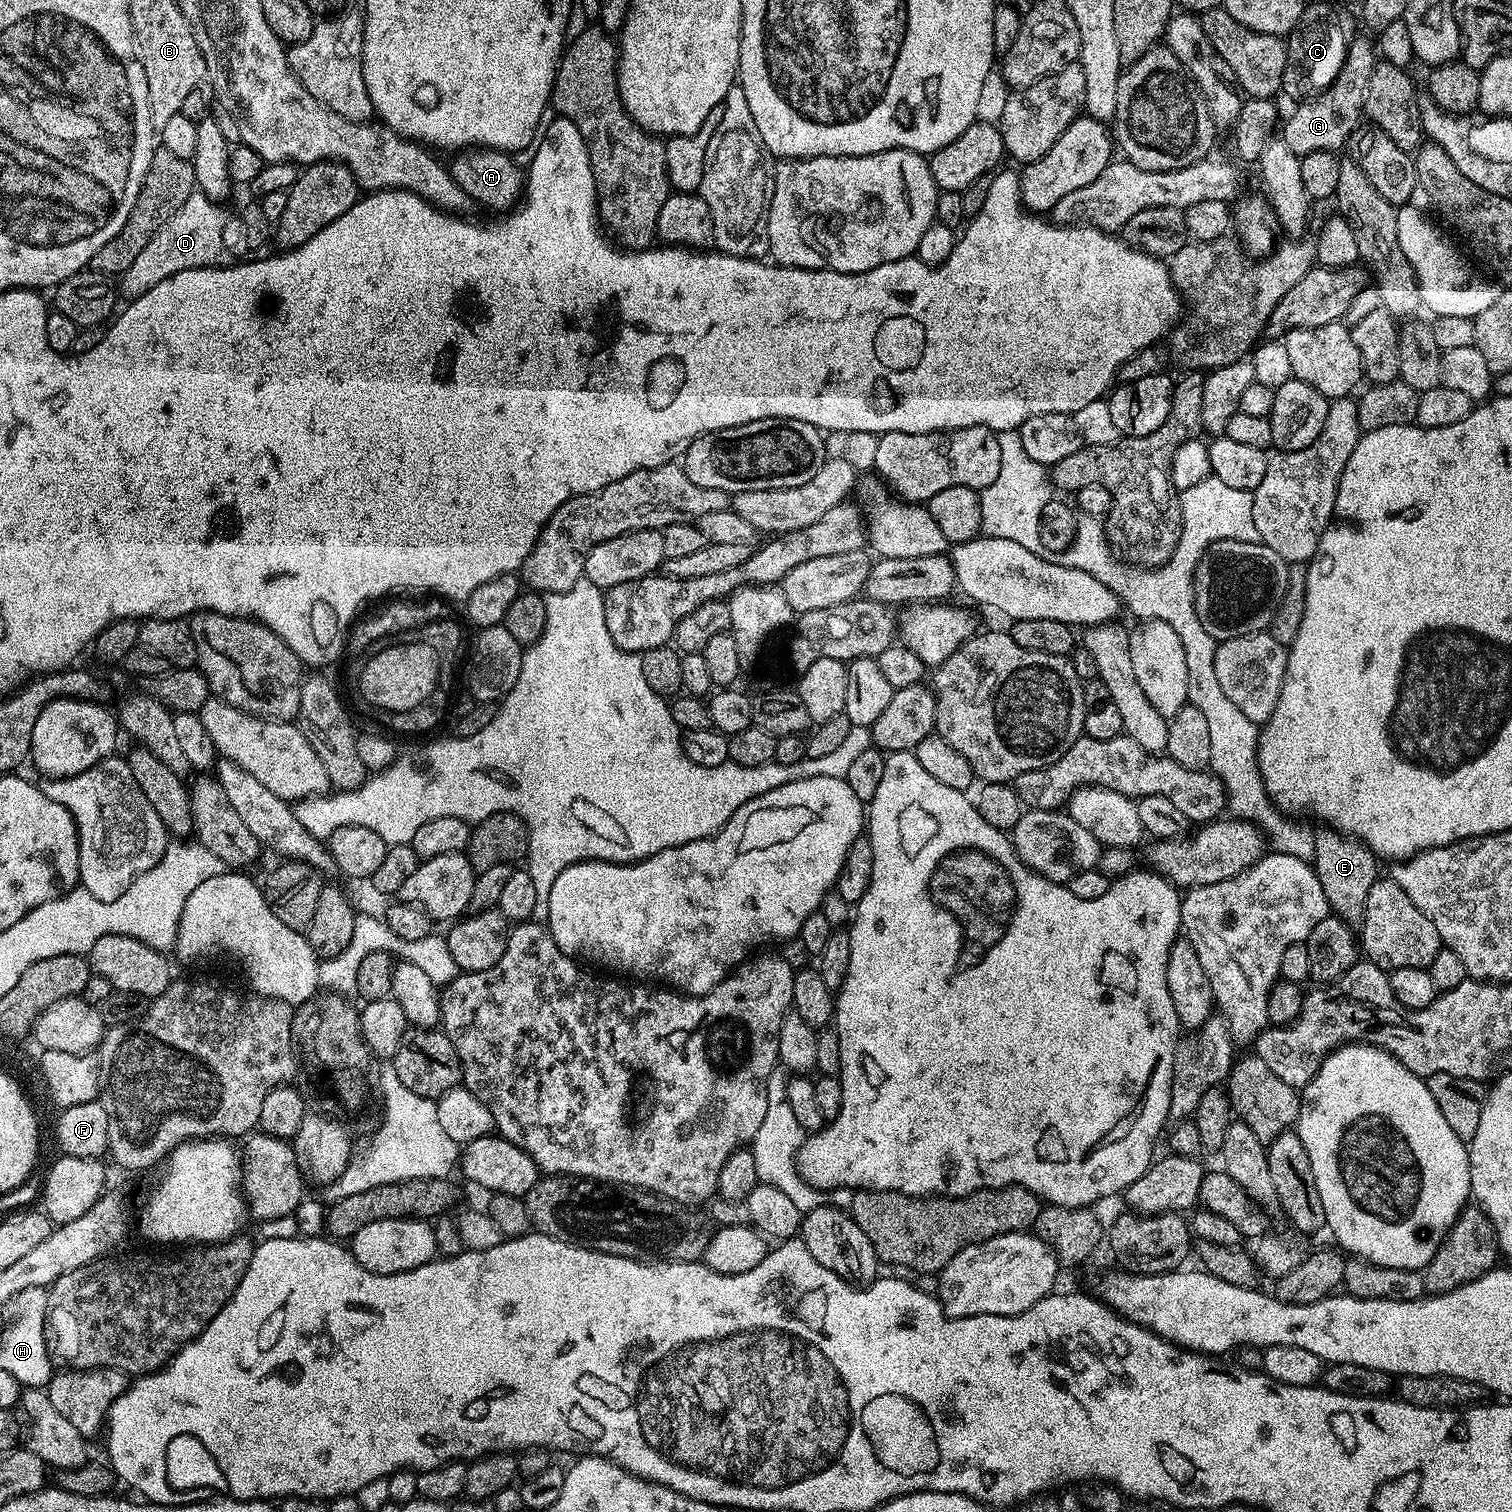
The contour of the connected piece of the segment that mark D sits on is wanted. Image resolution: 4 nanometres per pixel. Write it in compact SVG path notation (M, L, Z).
M197 190L178 206L175 214L168 219L146 242L142 254L134 258L134 266L126 270L122 277L125 297L135 298L146 294L158 282L170 278L170 274L178 274L182 270L194 270L195 268L227 268L233 263L234 257L228 249L228 240L224 237L224 212L217 201L205 196Z

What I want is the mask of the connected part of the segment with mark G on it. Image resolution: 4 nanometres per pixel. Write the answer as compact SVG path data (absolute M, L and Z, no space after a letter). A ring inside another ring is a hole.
M1353 39L1348 46L1348 57L1342 62L1342 70L1328 88L1299 101L1288 121L1282 124L1282 138L1298 157L1314 154L1314 150L1336 152L1347 145L1365 115L1364 103L1370 90L1370 74L1378 63L1378 48L1368 40ZM1361 116L1361 120L1360 120ZM1285 123L1285 124L1284 124ZM1284 128L1284 132L1283 132Z

